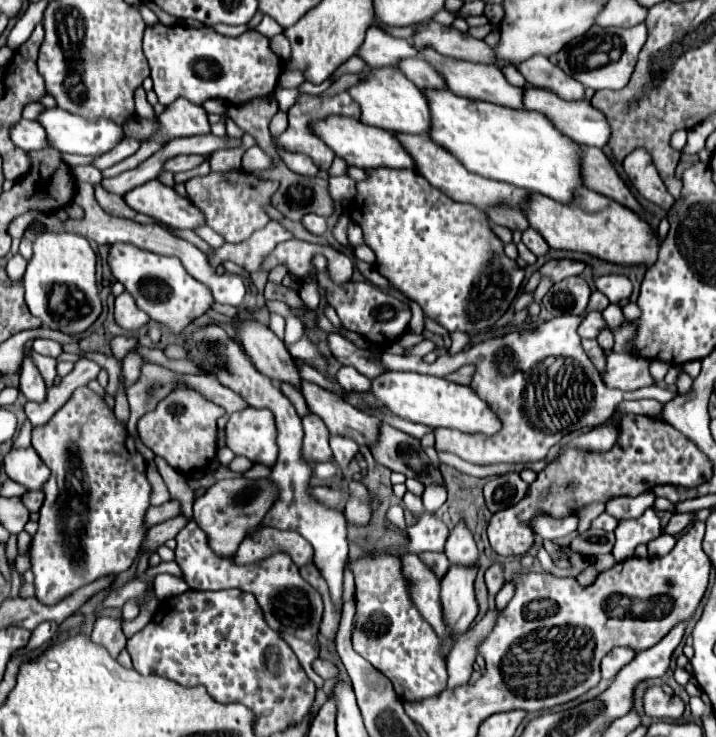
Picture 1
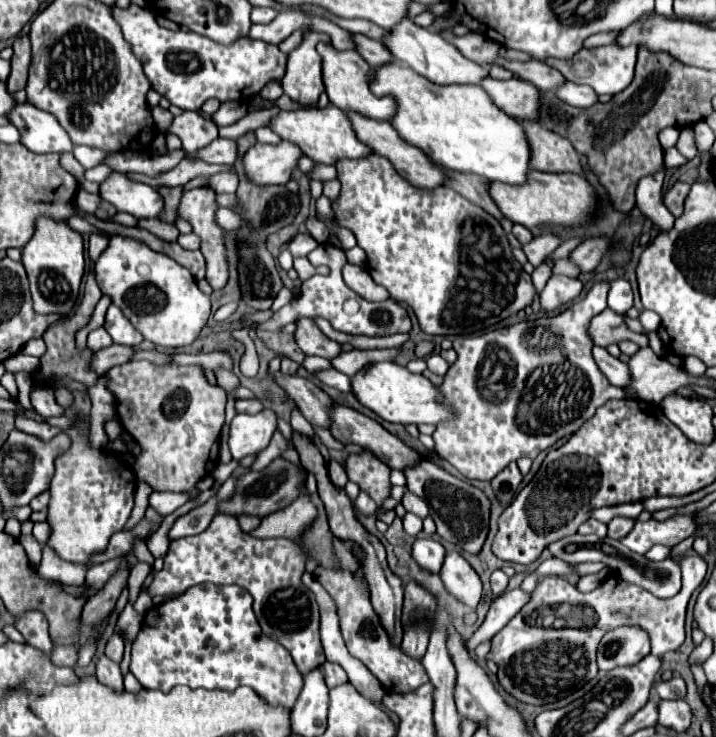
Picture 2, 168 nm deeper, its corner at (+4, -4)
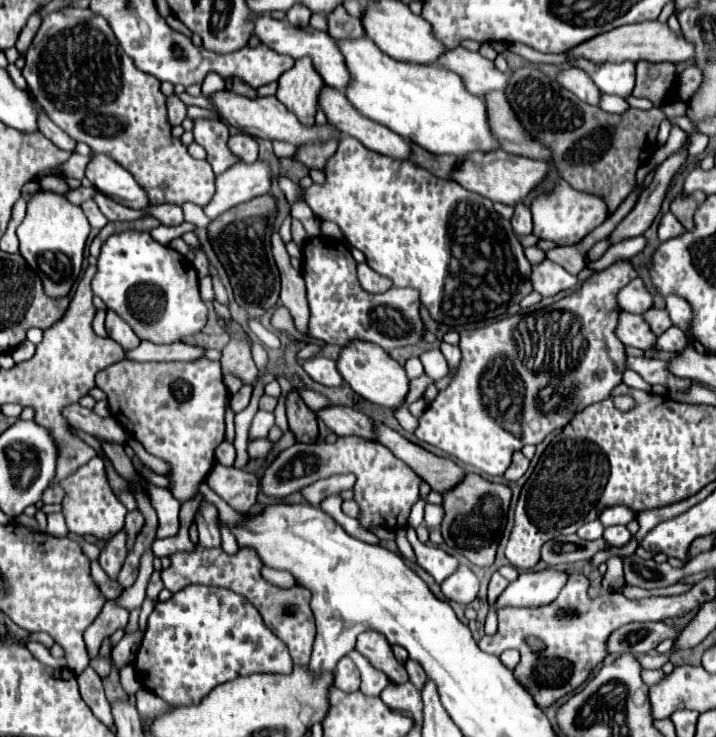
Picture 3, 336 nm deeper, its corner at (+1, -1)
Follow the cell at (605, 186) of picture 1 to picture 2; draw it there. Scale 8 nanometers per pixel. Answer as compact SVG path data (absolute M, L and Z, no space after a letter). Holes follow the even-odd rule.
M515 118L515 120L519 124L523 124L523 130L527 132L527 138L529 138L529 144L531 144L531 168L533 170L539 170L539 172L577 172L577 174L581 174L581 170L583 170L581 160L579 160L575 148L571 146L571 142L567 138L557 136L555 132L539 126L537 122L519 120L519 118Z

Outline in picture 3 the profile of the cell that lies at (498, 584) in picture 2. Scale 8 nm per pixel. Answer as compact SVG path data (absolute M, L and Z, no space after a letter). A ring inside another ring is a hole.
M496 571L494 575L492 575L492 581L490 581L490 587L488 587L488 601L490 601L490 605L500 597L500 593L504 591L508 587L508 581Z

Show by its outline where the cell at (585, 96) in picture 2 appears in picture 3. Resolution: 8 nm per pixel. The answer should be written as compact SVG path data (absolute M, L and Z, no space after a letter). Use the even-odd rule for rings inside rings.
M600 95L598 107L606 113L624 113L628 109L628 103L616 95Z

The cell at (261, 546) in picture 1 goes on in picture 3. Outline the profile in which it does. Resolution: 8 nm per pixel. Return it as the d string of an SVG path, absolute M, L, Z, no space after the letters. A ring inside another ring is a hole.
M216 463L206 477L206 483L216 495L220 495L236 511L248 513L250 507L256 503L258 477L254 477L252 473Z

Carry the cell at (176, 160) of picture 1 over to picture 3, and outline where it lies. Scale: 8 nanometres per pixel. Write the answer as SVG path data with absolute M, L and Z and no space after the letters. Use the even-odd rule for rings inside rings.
M246 133L230 135L228 149L232 151L232 155L236 155L240 161L246 161L246 163L258 159L258 143L254 137L250 137Z

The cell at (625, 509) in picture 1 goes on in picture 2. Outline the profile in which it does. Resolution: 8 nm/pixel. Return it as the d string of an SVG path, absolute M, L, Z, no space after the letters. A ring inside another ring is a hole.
M617 516L617 518L613 518L613 520L607 524L607 528L609 528L609 530L607 530L607 536L621 540L621 536L627 536L627 532L631 532L631 524L635 524L635 520Z

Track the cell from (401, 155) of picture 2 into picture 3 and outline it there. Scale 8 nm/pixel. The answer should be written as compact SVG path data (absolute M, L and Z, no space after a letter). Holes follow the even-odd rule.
M326 87L322 89L322 97L320 97L320 107L324 109L328 121L334 121L334 125L338 125L338 129L342 129L342 133L350 135L350 137L356 137L364 147L368 147L370 151L376 151L376 153L382 153L386 157L394 157L398 161L410 161L412 157L412 143L396 133L392 133L390 129L382 127L380 123L368 119L366 115L362 115L358 109L354 109L354 105L348 101L346 93L344 91L338 91L334 87Z

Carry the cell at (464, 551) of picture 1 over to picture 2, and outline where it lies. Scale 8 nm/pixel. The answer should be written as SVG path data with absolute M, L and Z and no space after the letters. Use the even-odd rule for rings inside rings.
M457 552L447 554L441 568L441 580L443 580L445 590L453 594L459 602L471 608L477 606L481 598L481 580L461 554Z

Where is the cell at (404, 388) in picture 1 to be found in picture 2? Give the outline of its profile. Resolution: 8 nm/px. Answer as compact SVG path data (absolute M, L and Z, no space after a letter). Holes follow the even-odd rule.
M373 362L365 368L361 368L351 378L351 392L355 398L371 408L377 416L381 416L387 422L399 422L399 424L439 424L443 420L451 418L451 410L443 404L439 404L439 390L421 374L409 372L405 366L399 366L395 362Z

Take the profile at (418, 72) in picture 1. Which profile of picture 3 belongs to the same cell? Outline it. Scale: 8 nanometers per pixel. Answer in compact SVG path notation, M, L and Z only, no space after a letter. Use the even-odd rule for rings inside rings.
M338 9L338 13L332 13L330 17L326 17L330 21L330 35L338 41L346 41L346 39L362 39L364 37L364 25L360 19L350 17L346 13L346 9Z

